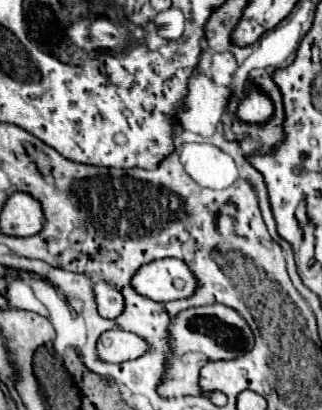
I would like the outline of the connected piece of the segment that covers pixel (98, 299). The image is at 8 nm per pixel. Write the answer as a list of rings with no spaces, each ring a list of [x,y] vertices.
[[[95,281],[95,303],[97,311],[105,319],[115,319],[123,311],[123,297],[105,281]]]

